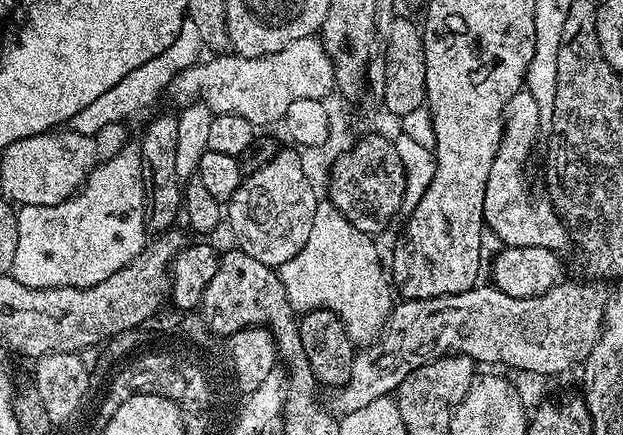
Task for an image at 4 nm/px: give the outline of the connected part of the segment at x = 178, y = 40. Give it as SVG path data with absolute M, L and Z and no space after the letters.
M185 18L178 37L174 37L174 45L170 45L170 49L166 49L166 53L162 53L158 57L150 57L150 61L146 61L146 65L138 65L138 69L134 69L134 73L126 73L126 77L122 77L122 81L118 81L118 85L114 85L114 89L102 93L102 97L98 97L98 101L86 105L86 109L82 109L82 113L78 113L72 118L71 130L83 135L94 135L106 125L123 124L124 119L146 110L163 91L167 92L171 88L177 75L182 74L187 67L192 67L198 62L201 58L200 51L202 52L202 44L198 37L198 29L195 27L194 21Z

